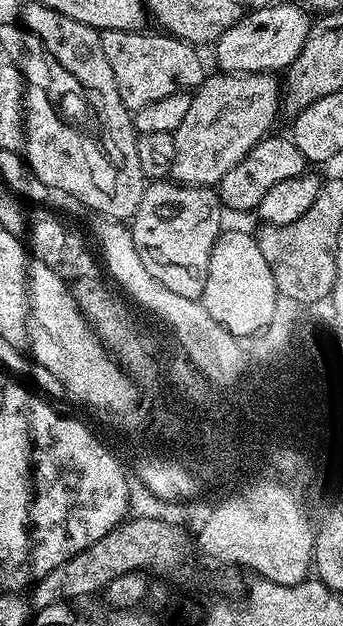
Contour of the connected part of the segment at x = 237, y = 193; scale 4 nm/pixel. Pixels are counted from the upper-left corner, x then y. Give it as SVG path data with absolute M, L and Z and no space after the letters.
M275 135L265 136L237 166L231 167L216 185L215 191L228 211L230 208L233 212L252 213L259 206L259 202L263 202L271 186L279 182L287 182L287 178L306 175L307 161L299 146L295 146L295 142L288 135Z

